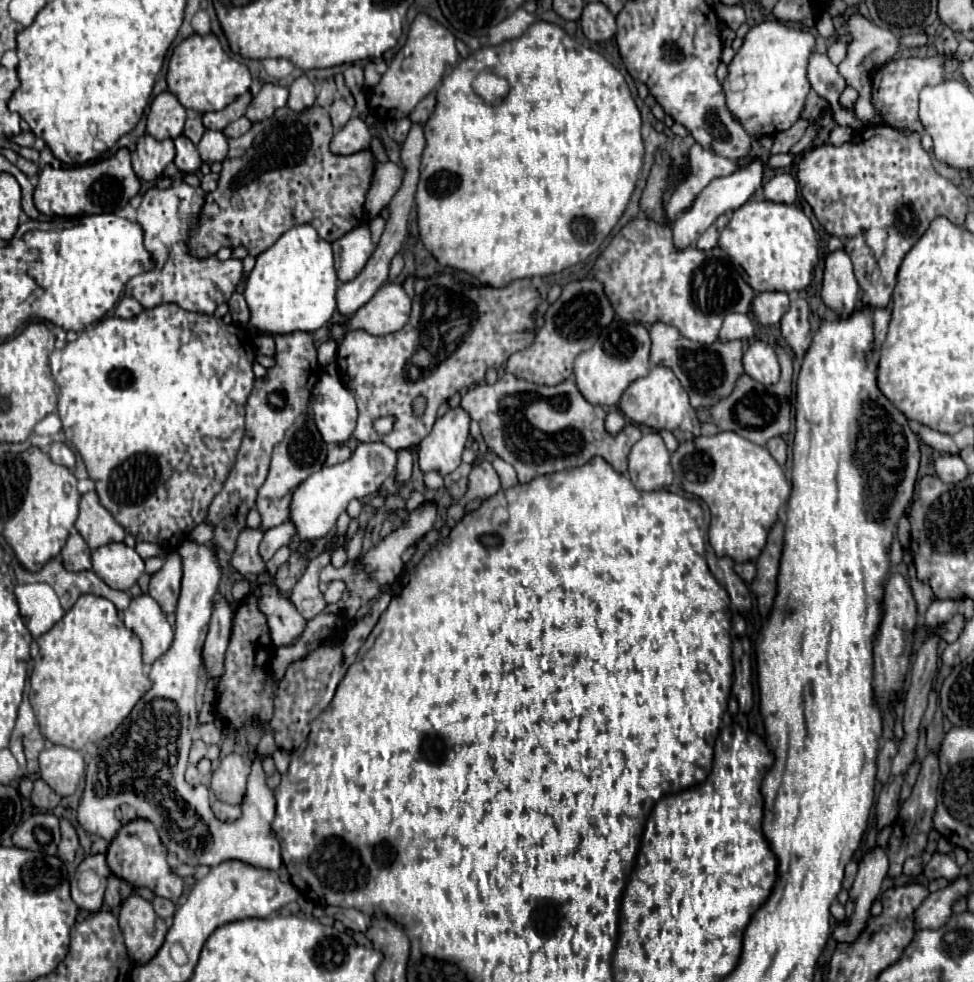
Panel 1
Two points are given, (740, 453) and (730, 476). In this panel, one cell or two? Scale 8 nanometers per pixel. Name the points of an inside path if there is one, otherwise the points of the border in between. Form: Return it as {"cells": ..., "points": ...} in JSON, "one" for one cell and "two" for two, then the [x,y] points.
{"cells":"one","points":[[736,464]]}

